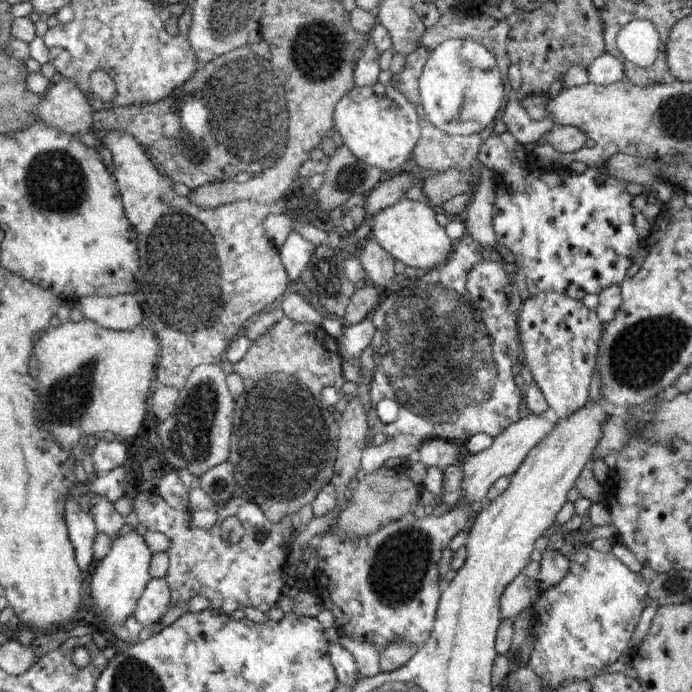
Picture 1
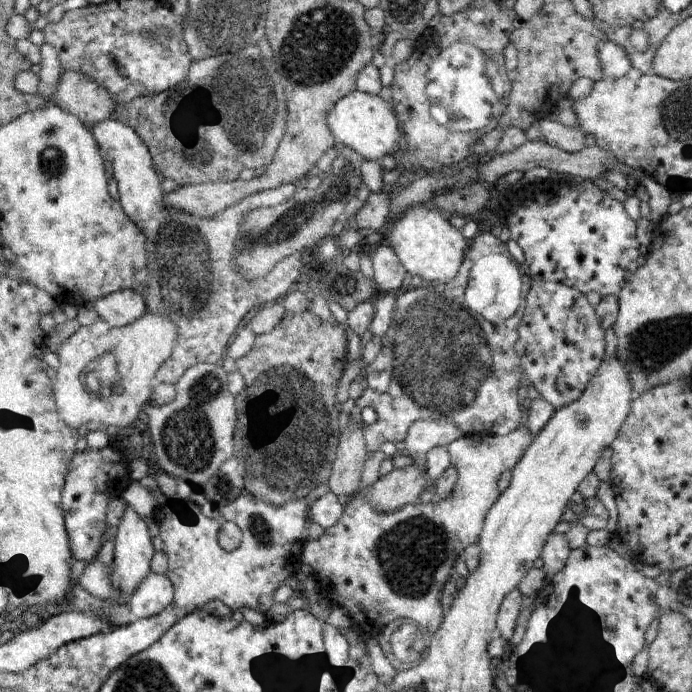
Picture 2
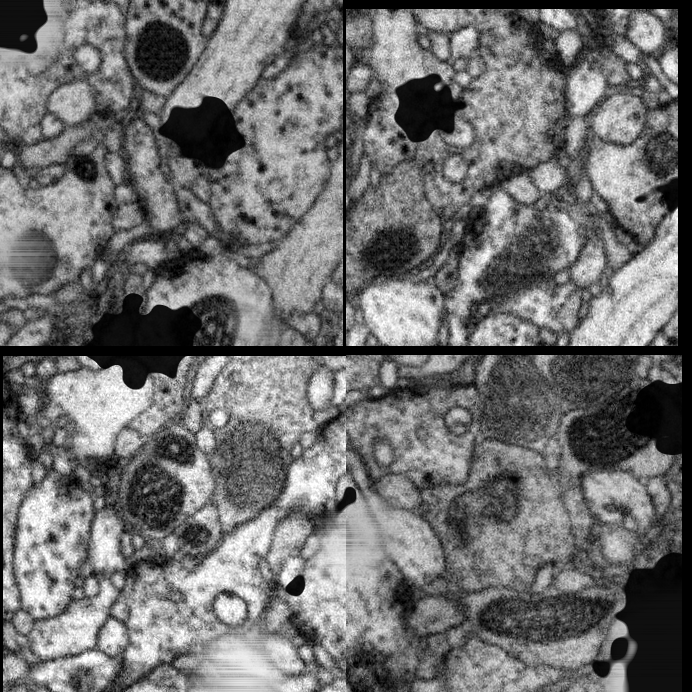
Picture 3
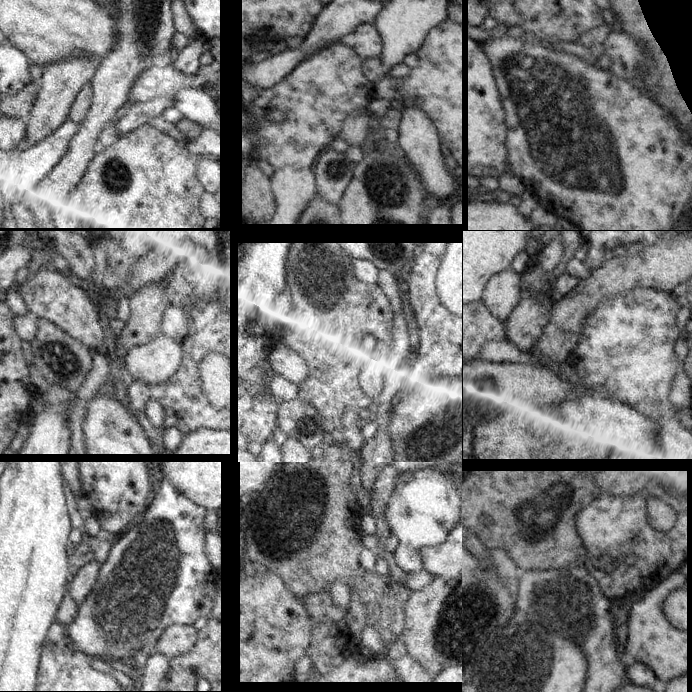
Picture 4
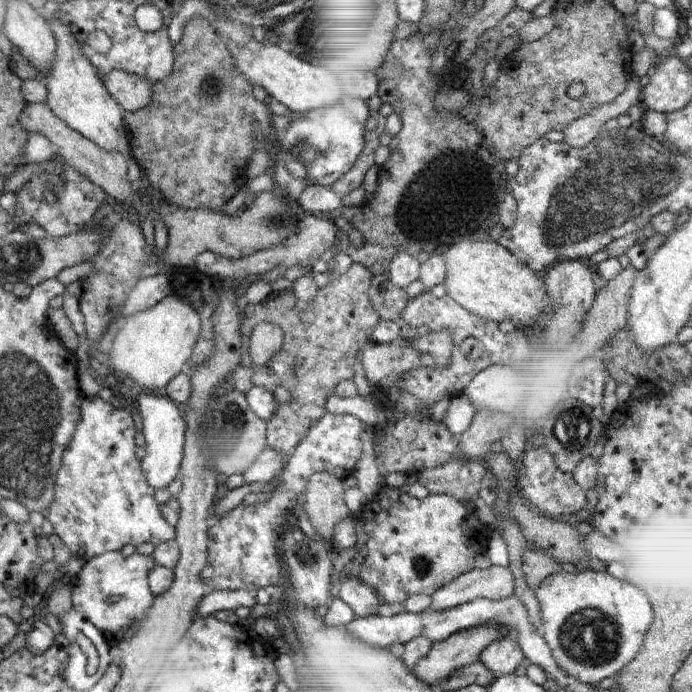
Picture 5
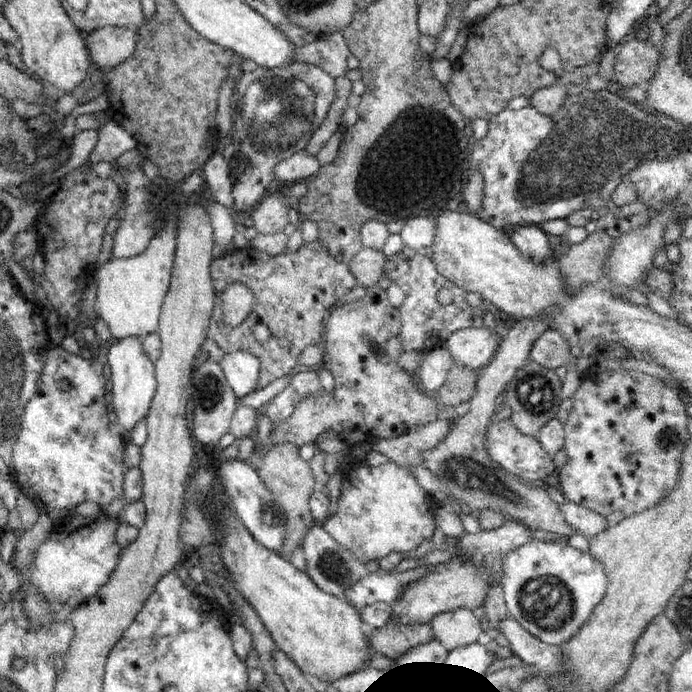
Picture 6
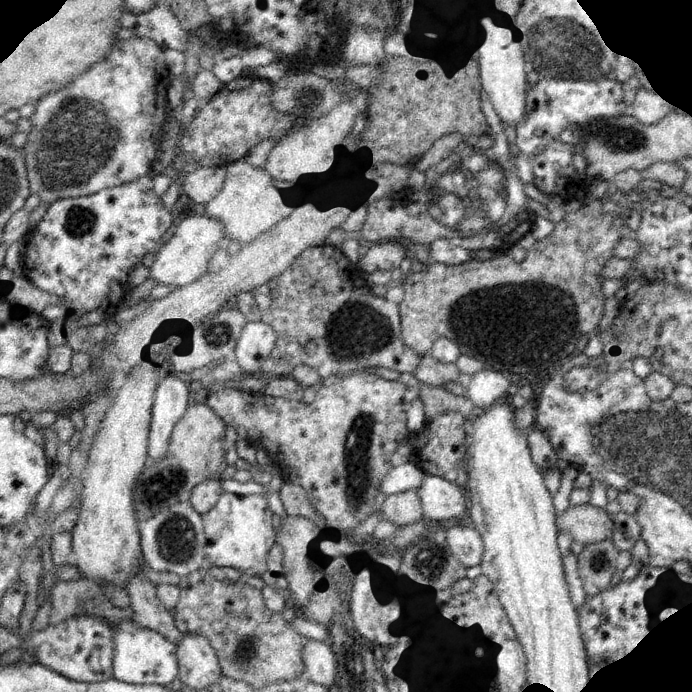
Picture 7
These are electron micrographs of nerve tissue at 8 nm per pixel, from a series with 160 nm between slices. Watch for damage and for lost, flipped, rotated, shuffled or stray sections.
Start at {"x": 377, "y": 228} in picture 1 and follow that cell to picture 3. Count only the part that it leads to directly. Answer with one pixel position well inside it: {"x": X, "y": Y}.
{"x": 405, "y": 317}

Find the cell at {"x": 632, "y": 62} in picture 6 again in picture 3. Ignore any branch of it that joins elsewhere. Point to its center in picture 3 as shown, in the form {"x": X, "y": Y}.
{"x": 621, "y": 119}

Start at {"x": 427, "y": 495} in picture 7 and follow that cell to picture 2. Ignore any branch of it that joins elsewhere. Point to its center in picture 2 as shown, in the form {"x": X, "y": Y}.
{"x": 425, "y": 435}

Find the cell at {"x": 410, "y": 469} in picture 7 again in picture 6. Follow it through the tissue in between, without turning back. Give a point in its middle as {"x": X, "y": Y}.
{"x": 433, "y": 373}

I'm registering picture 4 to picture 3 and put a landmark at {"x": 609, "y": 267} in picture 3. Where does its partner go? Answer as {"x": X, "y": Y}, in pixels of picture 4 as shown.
{"x": 65, "y": 605}

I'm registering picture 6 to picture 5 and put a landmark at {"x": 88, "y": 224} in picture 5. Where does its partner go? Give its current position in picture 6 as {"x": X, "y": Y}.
{"x": 56, "y": 182}

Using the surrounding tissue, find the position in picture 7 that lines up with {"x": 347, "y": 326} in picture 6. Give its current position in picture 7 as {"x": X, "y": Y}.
{"x": 356, "y": 384}

